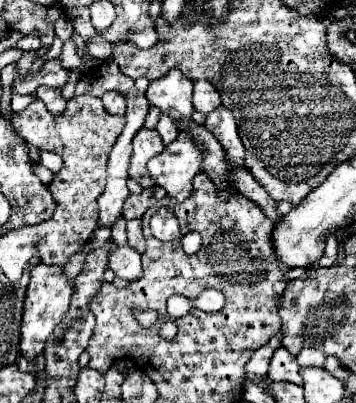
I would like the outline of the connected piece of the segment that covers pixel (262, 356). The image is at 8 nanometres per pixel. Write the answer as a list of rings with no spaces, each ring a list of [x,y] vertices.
[[[274,335],[264,347],[260,347],[258,351],[254,351],[252,359],[246,363],[246,379],[248,379],[248,381],[260,383],[262,377],[266,377],[270,357],[272,357],[272,353],[280,347],[280,339],[282,339],[282,335]]]

